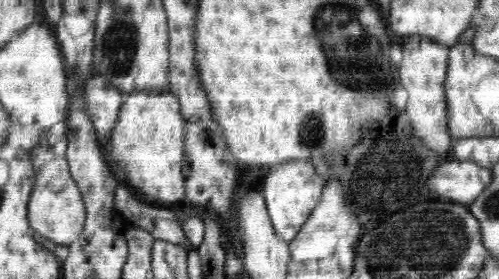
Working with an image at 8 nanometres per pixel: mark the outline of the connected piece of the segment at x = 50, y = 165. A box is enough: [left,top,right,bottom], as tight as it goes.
[28,155,86,244]

